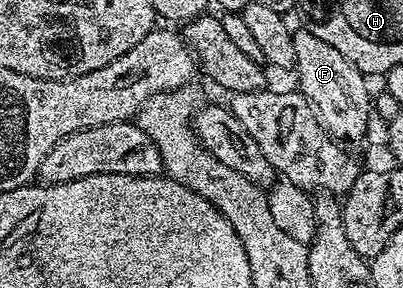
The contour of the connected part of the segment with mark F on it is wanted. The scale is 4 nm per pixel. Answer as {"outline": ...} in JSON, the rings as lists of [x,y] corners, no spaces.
{"outline":[[[300,28],[292,35],[294,40],[294,56],[296,65],[294,74],[300,77],[299,93],[308,99],[308,103],[316,109],[316,116],[321,126],[341,143],[365,141],[368,117],[374,113],[374,98],[368,94],[369,79],[338,48],[326,44],[326,40],[318,40],[314,32]]]}

